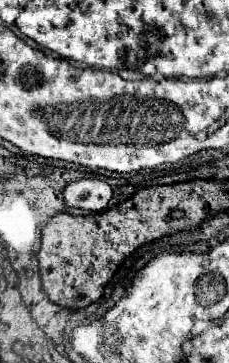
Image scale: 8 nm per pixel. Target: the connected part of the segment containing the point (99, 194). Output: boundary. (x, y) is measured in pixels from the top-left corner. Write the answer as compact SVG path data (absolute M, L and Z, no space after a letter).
M79 179L65 187L63 191L67 207L79 209L103 209L113 197L113 189L103 179Z

